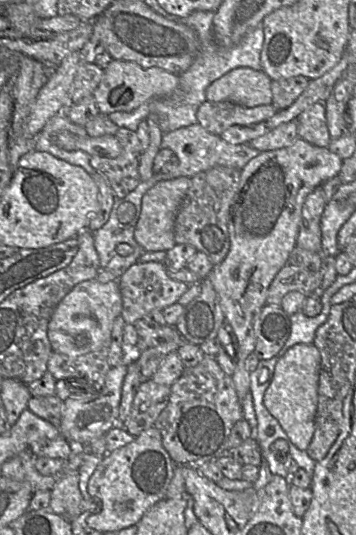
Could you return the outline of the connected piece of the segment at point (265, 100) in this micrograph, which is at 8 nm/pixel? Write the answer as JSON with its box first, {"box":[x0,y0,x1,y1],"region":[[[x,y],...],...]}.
{"box":[206,68,272,108],"region":[[[237,68],[212,82],[206,89],[209,102],[231,102],[252,108],[272,103],[272,80],[262,71]]]}

